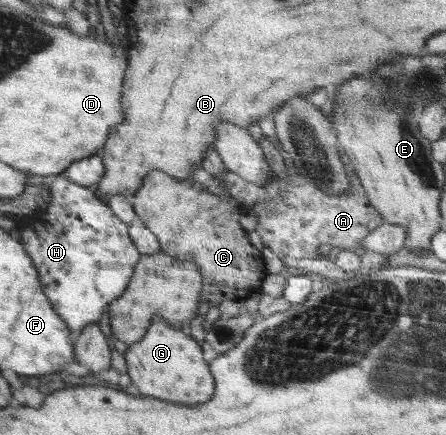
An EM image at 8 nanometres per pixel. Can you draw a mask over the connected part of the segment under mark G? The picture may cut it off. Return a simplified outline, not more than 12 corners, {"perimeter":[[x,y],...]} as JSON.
{"perimeter":[[163,318],[125,360],[145,396],[195,406],[215,392],[201,346]]}

